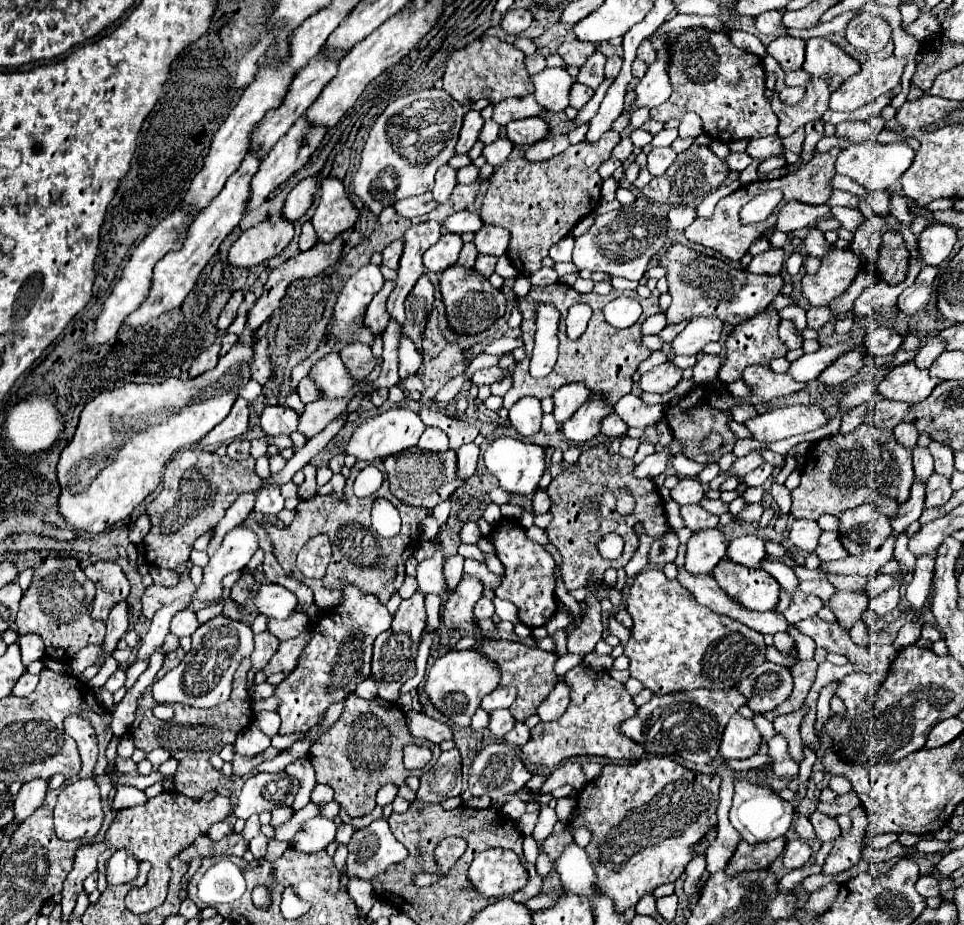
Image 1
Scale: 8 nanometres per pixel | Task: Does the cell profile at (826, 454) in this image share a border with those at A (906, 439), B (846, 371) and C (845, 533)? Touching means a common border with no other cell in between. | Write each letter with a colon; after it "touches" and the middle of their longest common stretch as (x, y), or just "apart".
A: touches (900, 442)
B: apart
C: touches (846, 509)

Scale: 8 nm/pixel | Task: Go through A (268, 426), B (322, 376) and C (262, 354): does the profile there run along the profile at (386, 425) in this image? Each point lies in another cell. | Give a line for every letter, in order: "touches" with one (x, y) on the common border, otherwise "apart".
A: apart
B: apart
C: apart

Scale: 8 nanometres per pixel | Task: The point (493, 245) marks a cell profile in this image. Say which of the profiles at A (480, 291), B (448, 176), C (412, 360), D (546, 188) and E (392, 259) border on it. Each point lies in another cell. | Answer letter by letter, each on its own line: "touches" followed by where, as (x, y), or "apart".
A: apart
B: apart
C: apart
D: touches (504, 228)
E: apart

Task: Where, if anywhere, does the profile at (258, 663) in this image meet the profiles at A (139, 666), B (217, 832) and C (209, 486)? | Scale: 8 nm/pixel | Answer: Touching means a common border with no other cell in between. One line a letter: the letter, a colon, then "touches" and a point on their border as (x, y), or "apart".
A: apart
B: apart
C: apart

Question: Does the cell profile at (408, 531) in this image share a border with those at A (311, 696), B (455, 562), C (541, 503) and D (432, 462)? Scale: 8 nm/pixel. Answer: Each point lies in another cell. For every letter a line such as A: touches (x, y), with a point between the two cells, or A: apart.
A: touches (359, 591)
B: apart
C: apart
D: touches (389, 485)

